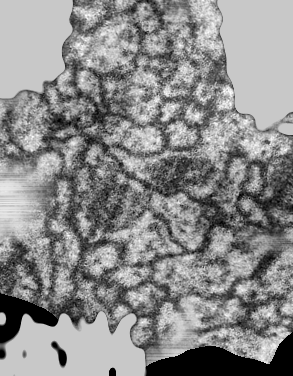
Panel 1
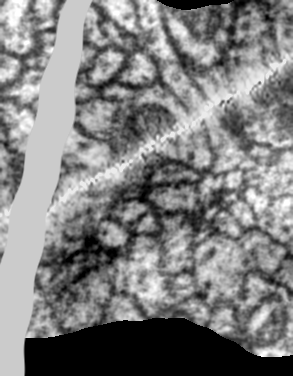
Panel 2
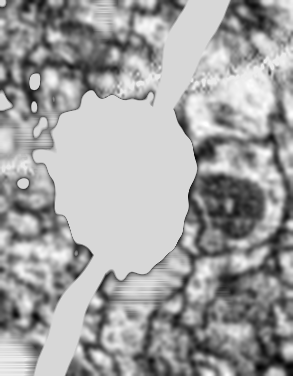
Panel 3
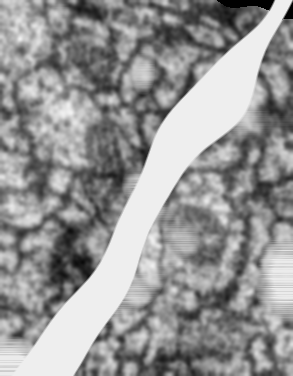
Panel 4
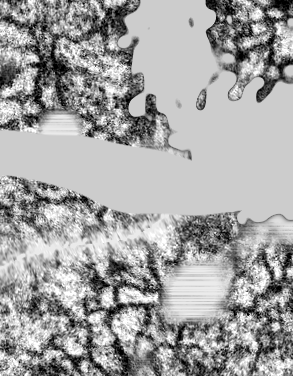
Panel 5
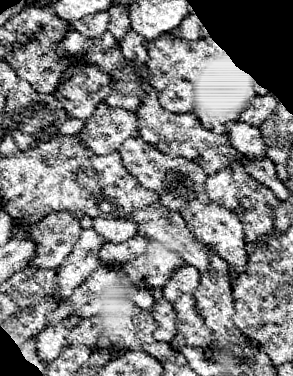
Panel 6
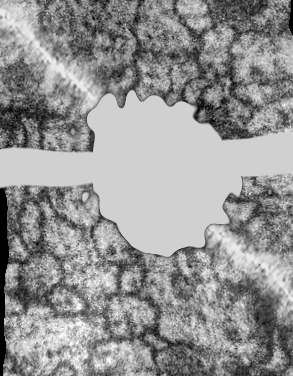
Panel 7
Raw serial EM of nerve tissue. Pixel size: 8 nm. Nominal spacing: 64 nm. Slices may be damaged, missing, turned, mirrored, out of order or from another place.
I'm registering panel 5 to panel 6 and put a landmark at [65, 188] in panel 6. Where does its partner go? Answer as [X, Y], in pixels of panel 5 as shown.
[113, 102]

